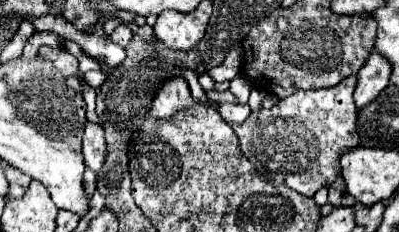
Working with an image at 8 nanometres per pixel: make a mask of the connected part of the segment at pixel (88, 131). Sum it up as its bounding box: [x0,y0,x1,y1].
[83,121,107,173]

